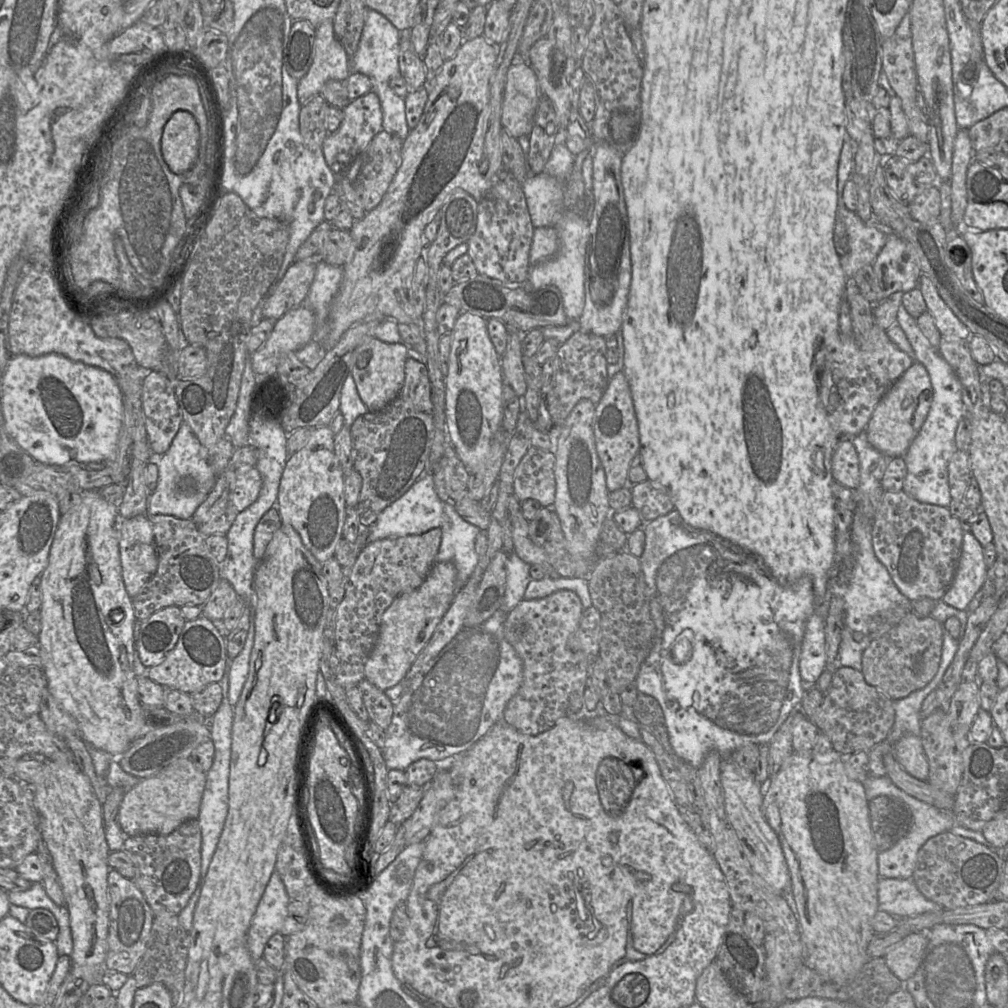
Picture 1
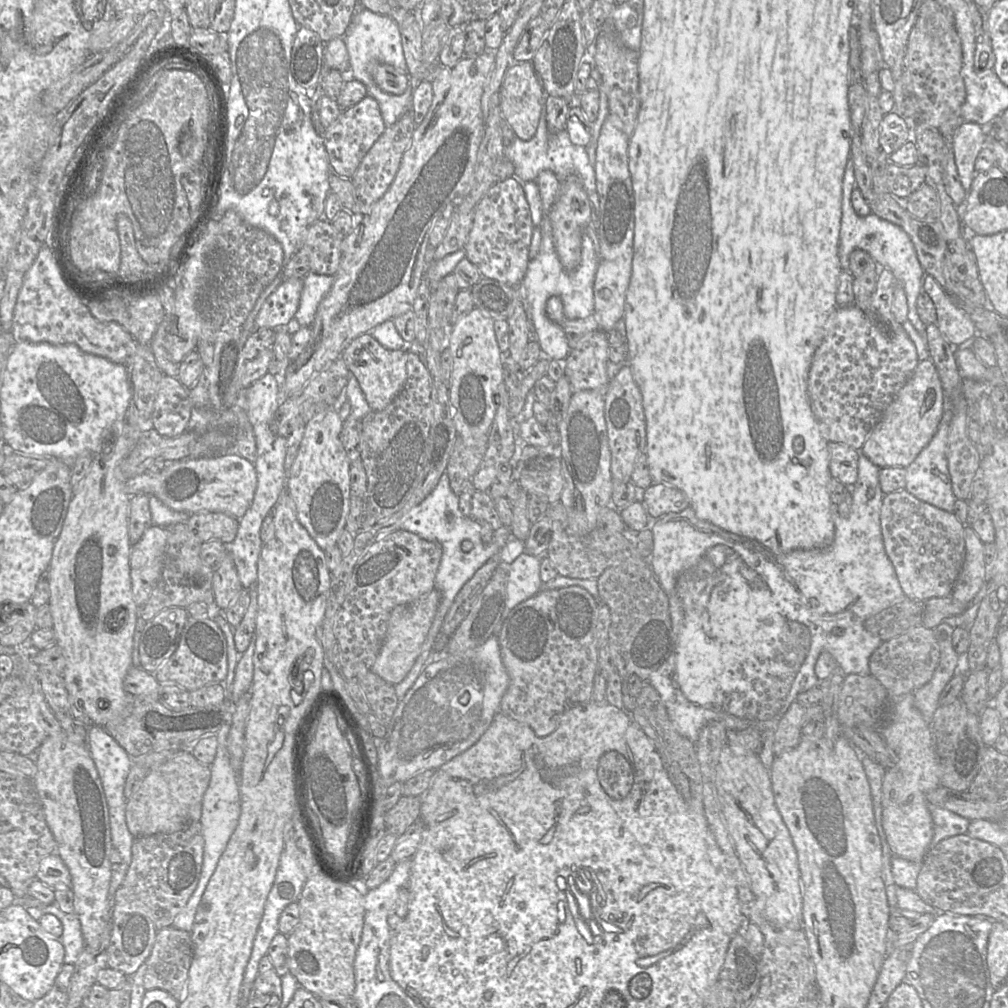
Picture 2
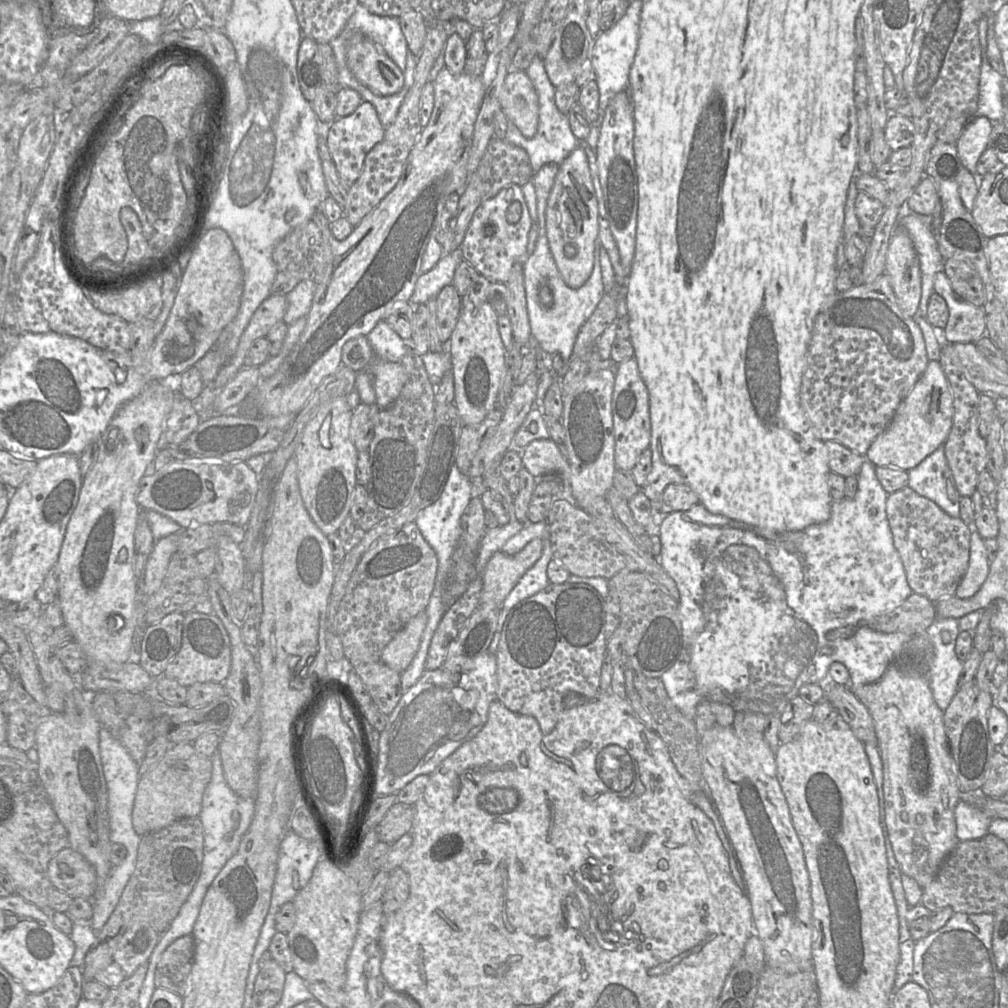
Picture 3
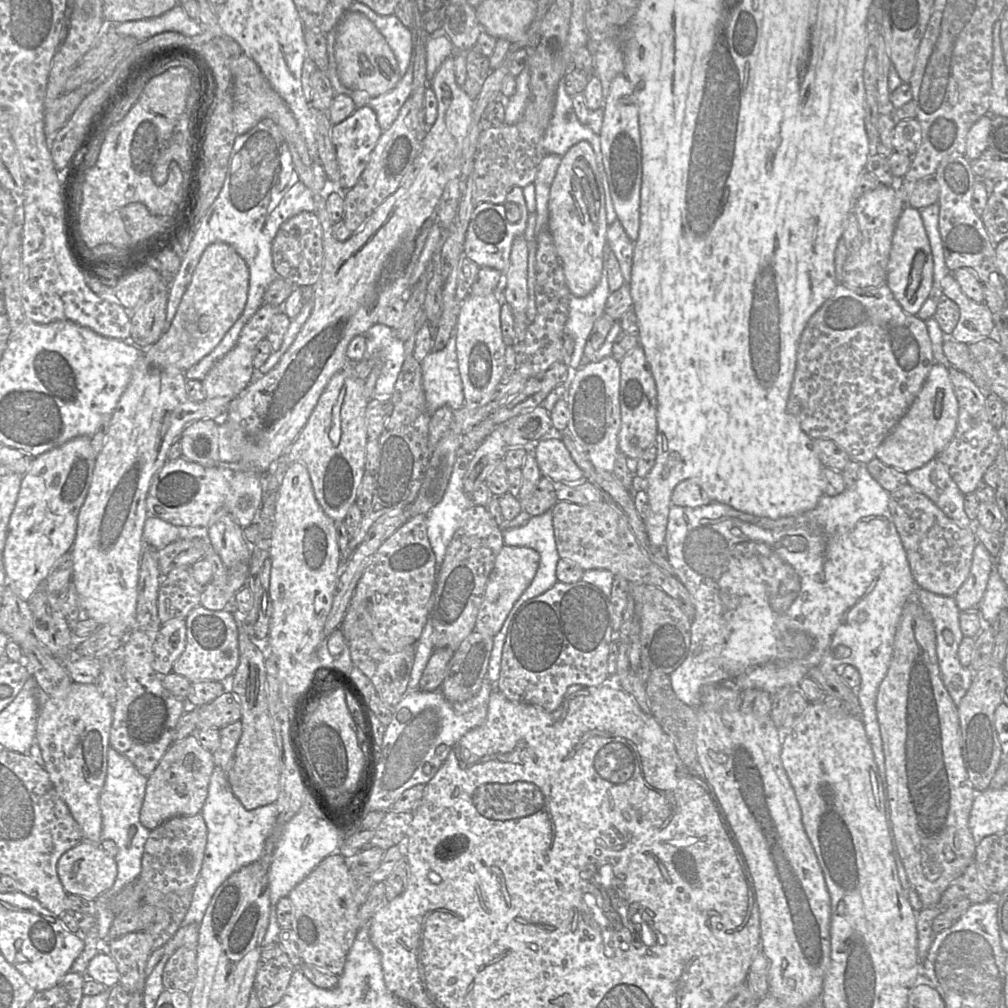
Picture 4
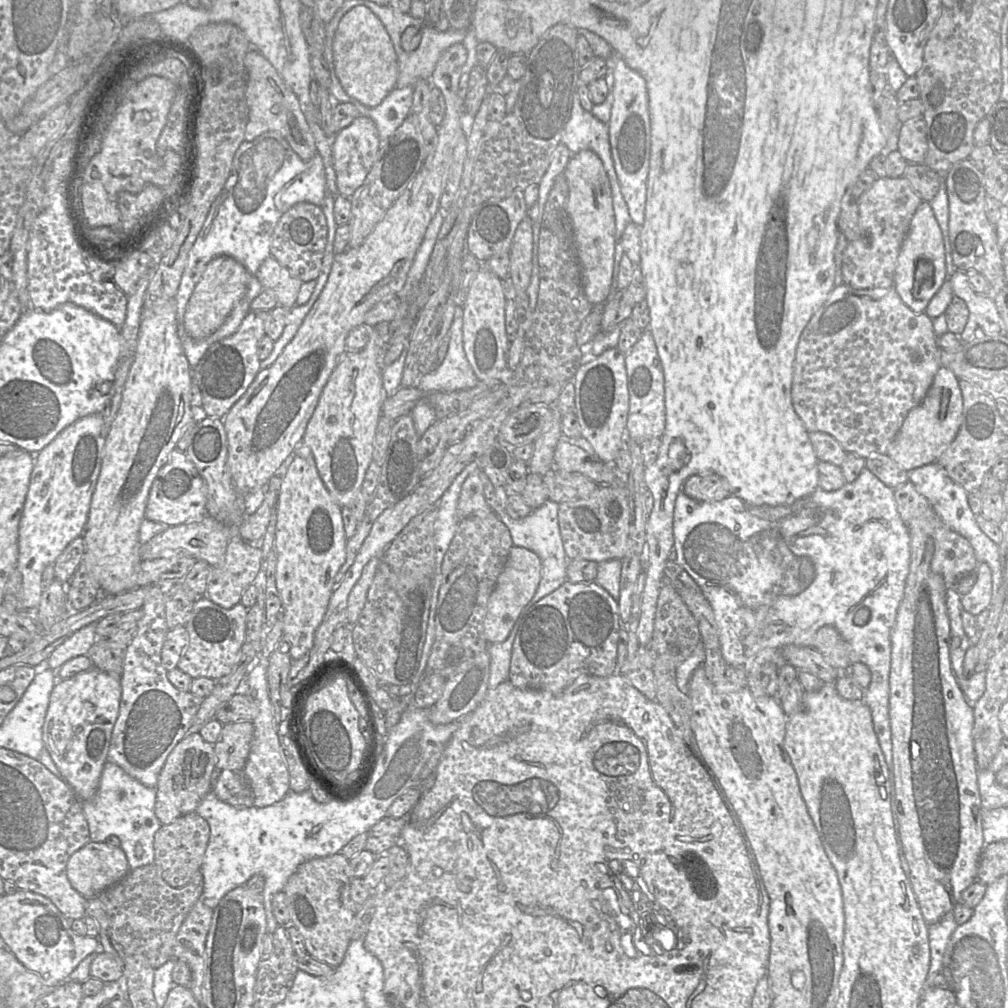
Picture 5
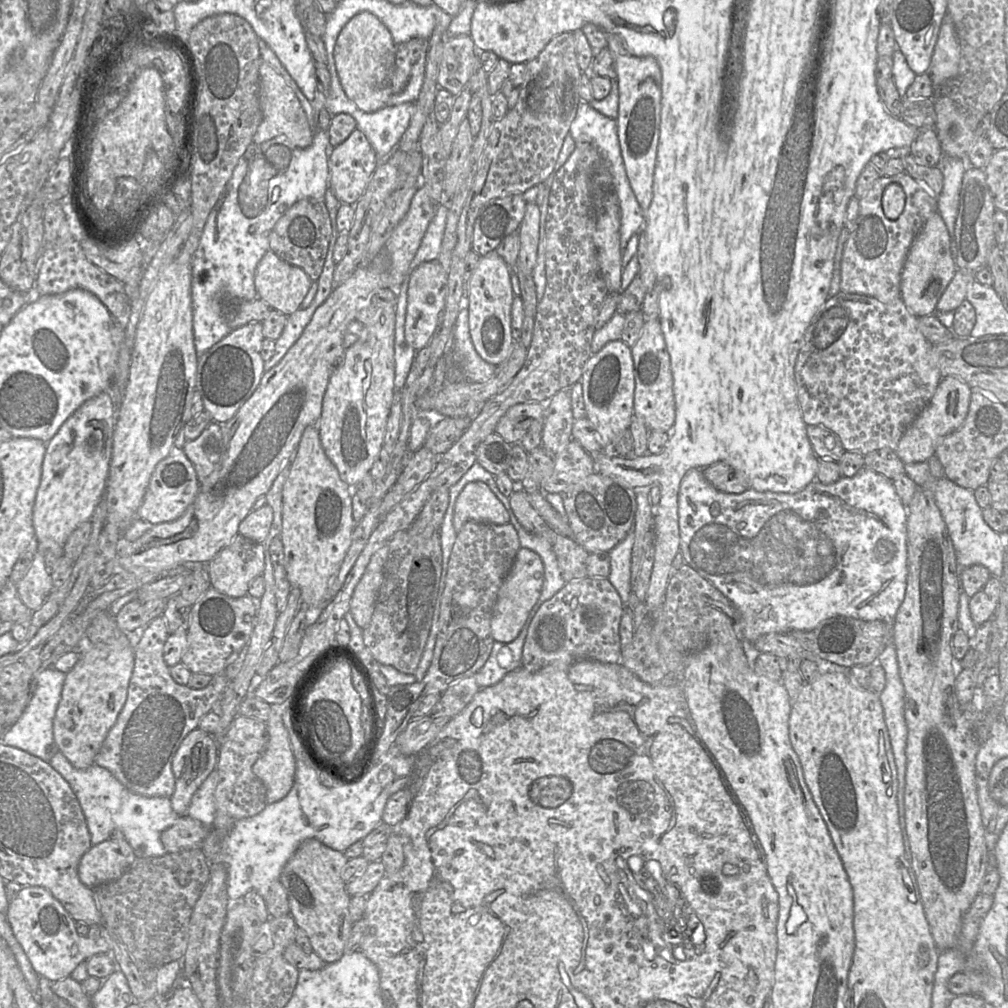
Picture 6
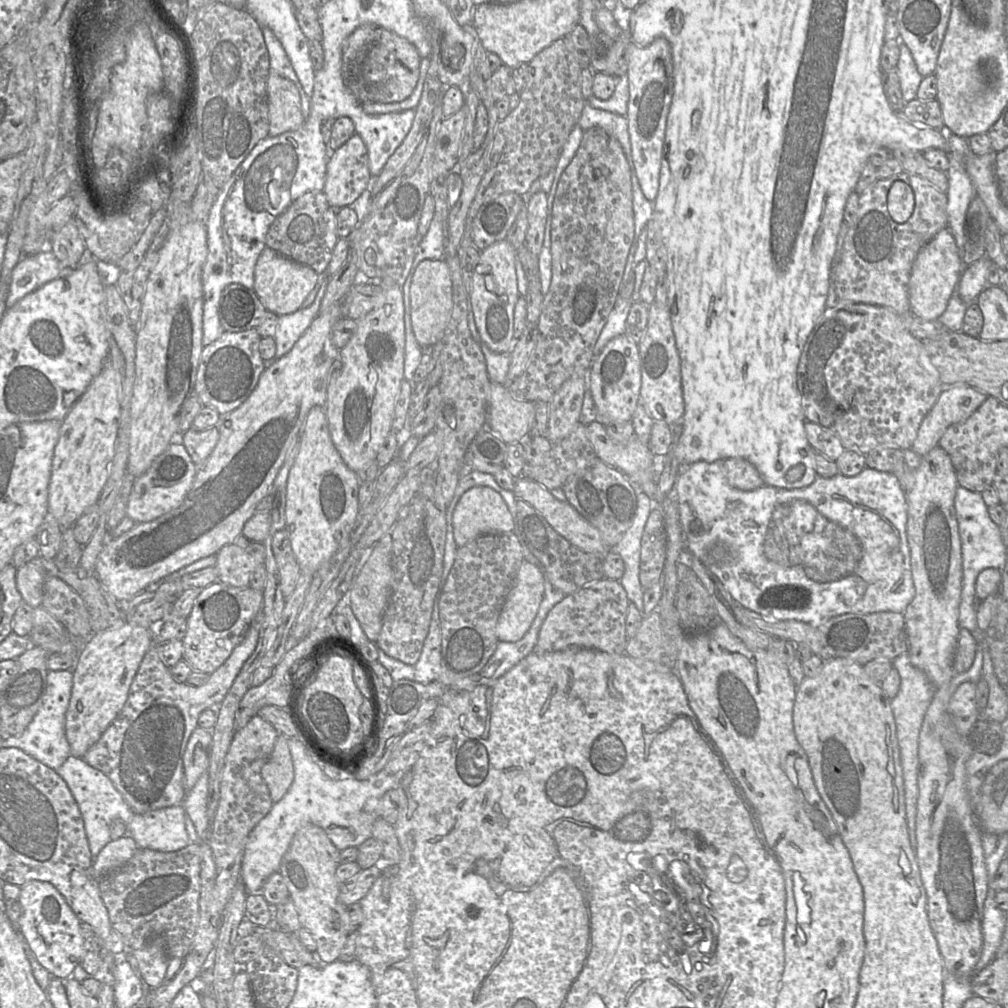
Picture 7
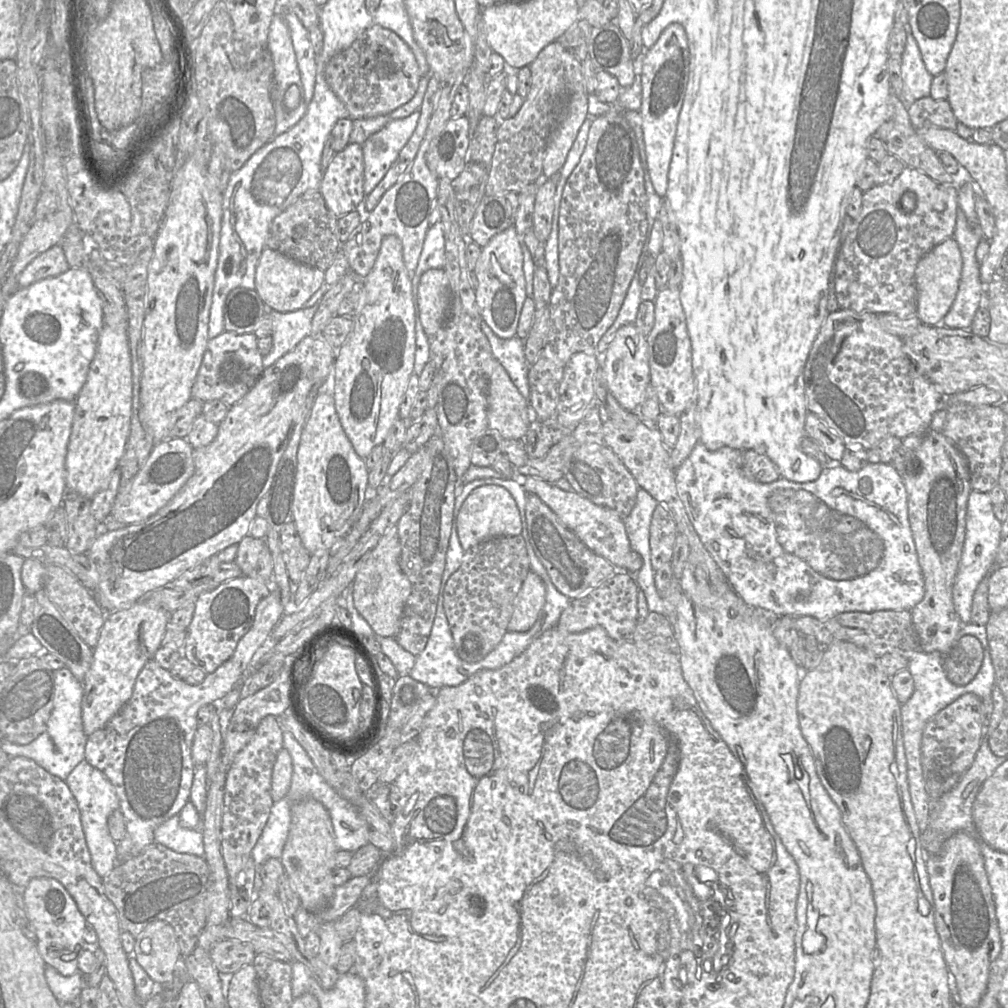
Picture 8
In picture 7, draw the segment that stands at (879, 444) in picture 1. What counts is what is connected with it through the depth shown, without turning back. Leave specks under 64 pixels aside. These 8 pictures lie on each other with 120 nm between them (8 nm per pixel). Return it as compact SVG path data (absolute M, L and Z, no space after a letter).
M967 384L944 387L936 403L922 420L911 449L920 456L926 455L939 445L939 440L949 426L967 419L987 397L986 394Z

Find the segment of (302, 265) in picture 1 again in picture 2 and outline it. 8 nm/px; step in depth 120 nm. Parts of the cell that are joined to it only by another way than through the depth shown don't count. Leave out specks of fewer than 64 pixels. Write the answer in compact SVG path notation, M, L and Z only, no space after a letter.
M283 279L277 289L269 295L262 305L256 319L255 329L287 329L290 335L302 327L296 324L294 317L298 310L303 279Z

